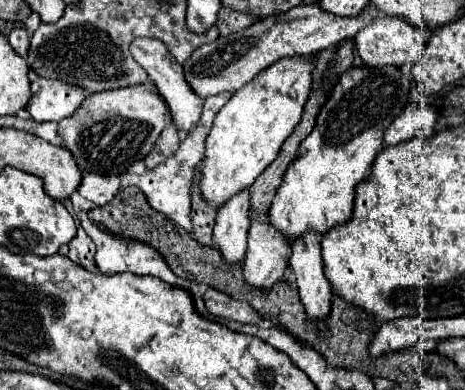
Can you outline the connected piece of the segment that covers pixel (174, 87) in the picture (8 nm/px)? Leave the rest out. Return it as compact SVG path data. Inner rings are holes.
M139 37L139 39L135 39L131 43L131 53L137 59L137 63L149 73L149 79L157 85L159 93L167 101L177 131L185 135L185 133L189 133L189 129L197 127L199 125L199 119L201 119L201 111L203 111L203 99L191 89L191 85L187 83L187 79L183 75L183 67L169 55L167 47L159 39Z

